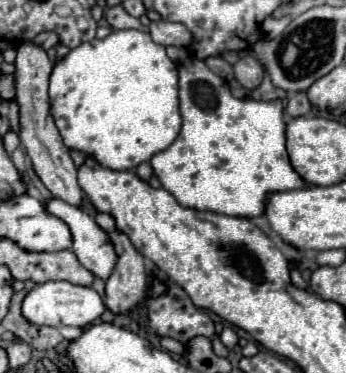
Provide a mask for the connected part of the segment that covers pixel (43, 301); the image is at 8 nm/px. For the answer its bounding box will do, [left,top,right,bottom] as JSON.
[21,282,105,326]

